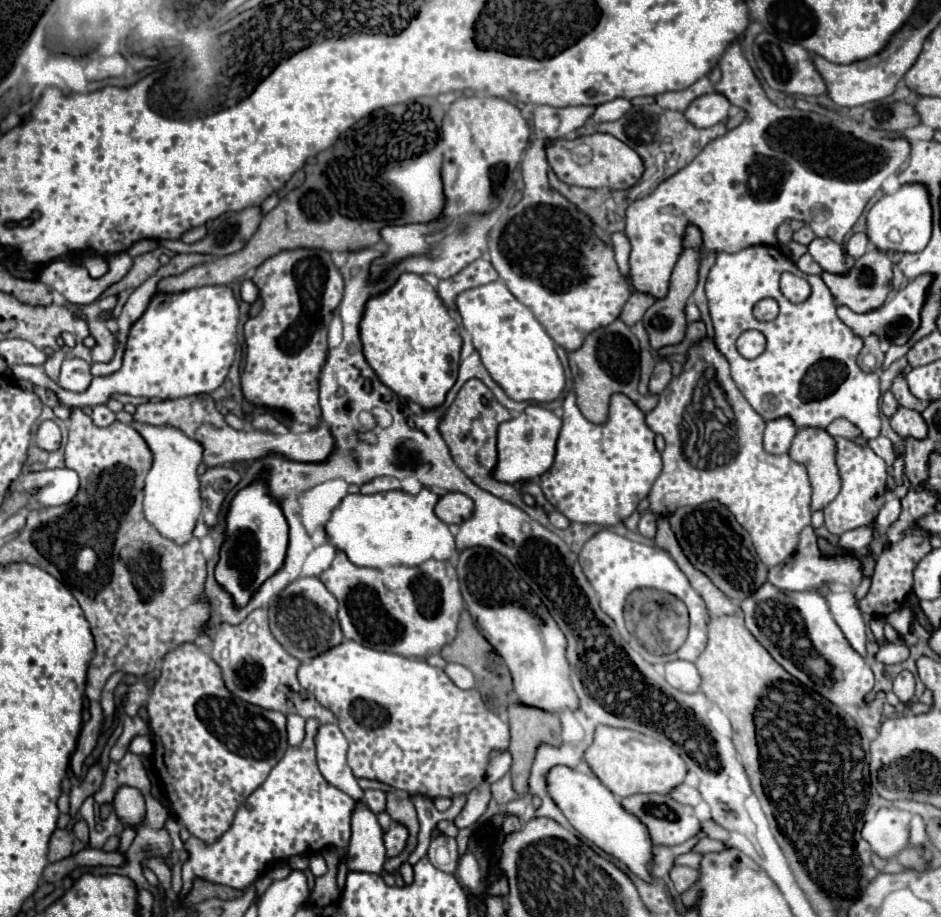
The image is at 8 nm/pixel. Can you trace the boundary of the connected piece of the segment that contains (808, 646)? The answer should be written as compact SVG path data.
M766 582L740 608L744 610L746 628L788 674L832 700L832 704L856 704L856 708L866 704L868 694L874 690L874 674L864 658L848 648L848 640L832 620L824 596L818 592L782 592Z

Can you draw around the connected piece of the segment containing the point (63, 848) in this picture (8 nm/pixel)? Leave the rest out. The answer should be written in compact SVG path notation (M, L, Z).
M56 830L52 834L52 840L50 840L50 852L48 852L48 860L50 862L58 862L58 860L64 860L72 854L72 838L66 830Z

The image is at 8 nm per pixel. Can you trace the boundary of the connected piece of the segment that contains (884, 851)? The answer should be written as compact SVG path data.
M880 808L862 828L862 838L882 858L894 858L908 842L908 824L912 814L906 810Z

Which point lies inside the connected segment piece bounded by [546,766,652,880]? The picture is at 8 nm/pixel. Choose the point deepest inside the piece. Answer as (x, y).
(590, 807)

